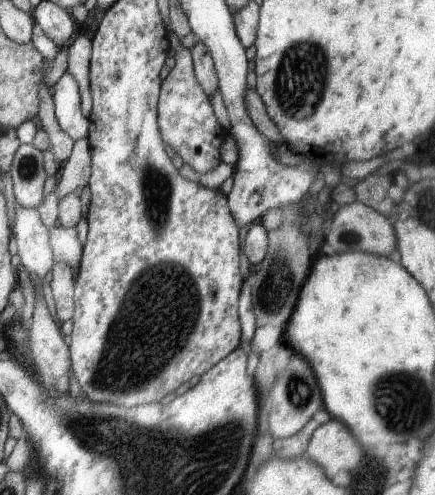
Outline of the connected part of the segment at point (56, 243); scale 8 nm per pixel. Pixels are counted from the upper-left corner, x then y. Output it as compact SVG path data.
M57 224L49 230L53 259L56 262L66 262L75 275L82 264L82 255L85 252L85 245L78 238L77 226L64 228Z

